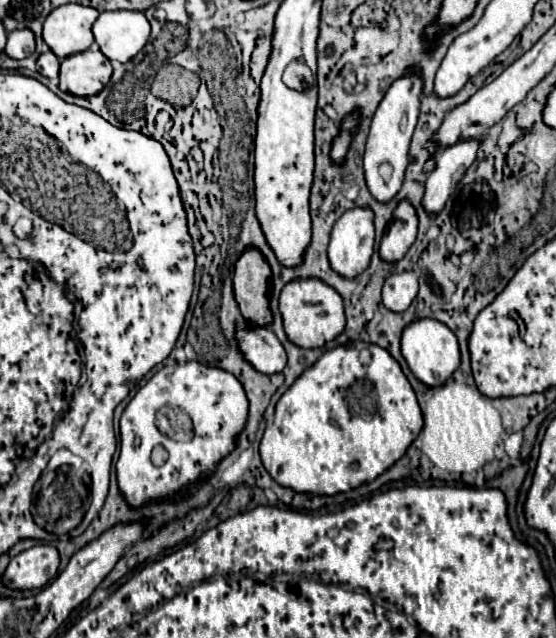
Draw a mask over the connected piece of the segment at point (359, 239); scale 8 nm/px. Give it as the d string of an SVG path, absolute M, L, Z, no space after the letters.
M359 207L345 211L331 231L331 241L327 249L331 269L345 279L359 277L369 267L373 245L373 213Z

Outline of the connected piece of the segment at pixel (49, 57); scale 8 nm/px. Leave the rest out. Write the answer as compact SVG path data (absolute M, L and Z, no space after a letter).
M49 49L43 51L37 59L37 71L43 77L57 77L59 75L59 59Z

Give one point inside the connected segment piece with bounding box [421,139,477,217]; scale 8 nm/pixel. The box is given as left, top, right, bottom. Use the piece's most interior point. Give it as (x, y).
(454, 161)

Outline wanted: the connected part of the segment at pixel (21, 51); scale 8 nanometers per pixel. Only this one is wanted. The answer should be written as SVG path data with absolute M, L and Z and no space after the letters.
M19 29L19 31L11 31L7 35L5 53L11 59L25 59L25 57L33 55L33 51L35 51L35 35L33 35L33 31Z

